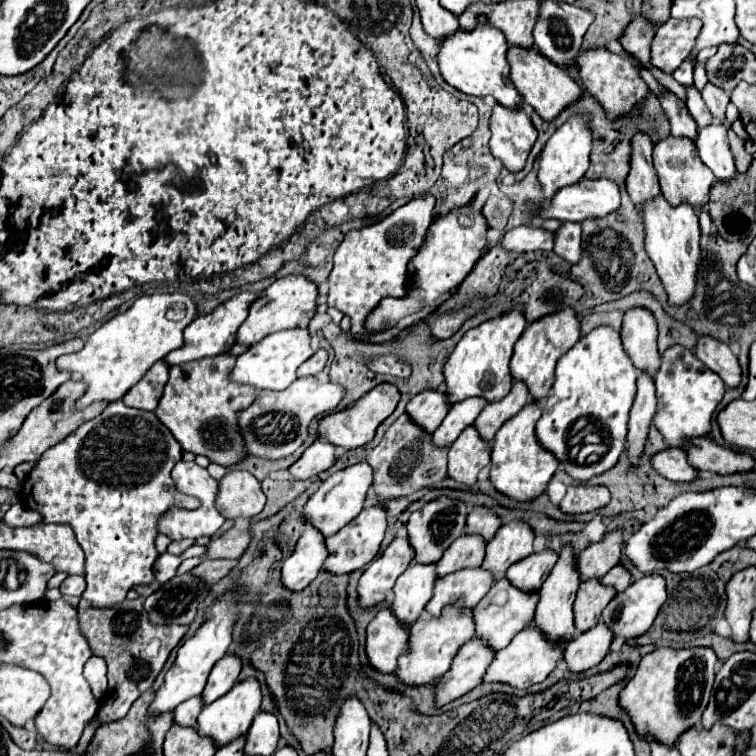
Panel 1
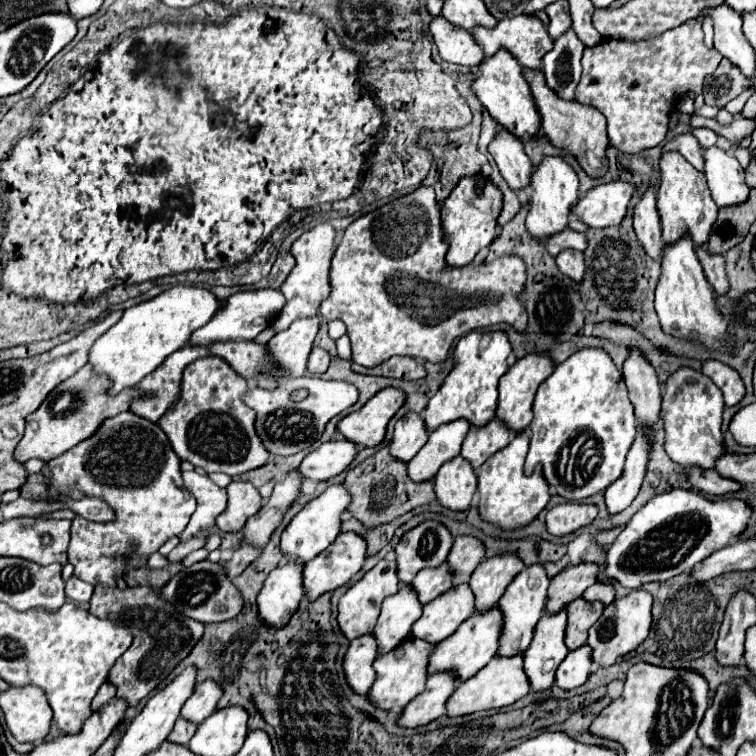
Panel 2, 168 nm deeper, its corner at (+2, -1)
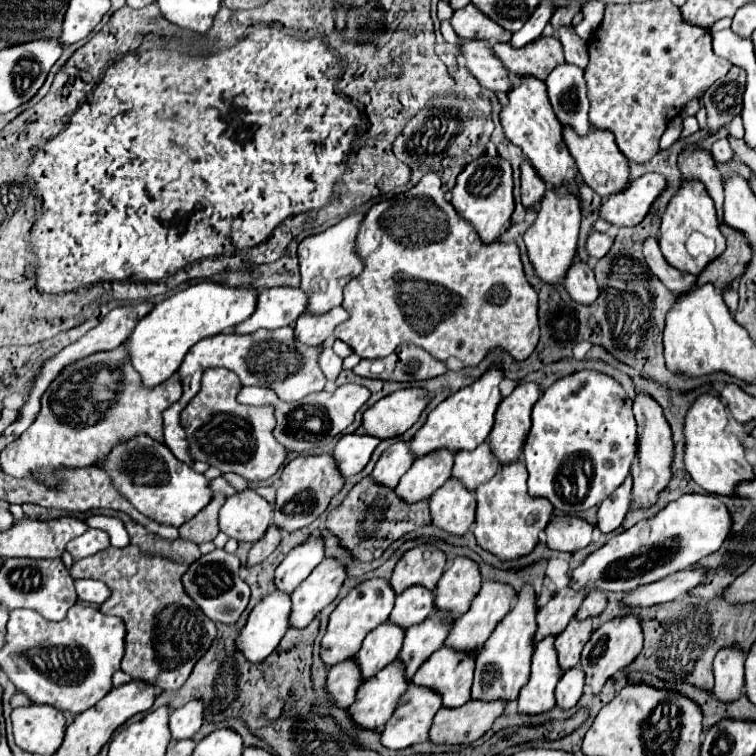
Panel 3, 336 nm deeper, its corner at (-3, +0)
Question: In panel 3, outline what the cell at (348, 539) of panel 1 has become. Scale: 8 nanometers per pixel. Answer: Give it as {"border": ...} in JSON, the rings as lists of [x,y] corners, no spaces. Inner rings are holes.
{"border":[[[323,559],[313,573],[291,595],[289,627],[305,629],[313,617],[327,607],[345,581],[345,569],[337,559]]]}

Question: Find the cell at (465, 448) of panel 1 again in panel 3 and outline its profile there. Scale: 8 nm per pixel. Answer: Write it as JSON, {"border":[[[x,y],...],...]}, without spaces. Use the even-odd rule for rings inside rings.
{"border":[[[449,479],[445,487],[431,495],[431,523],[451,535],[463,537],[475,521],[475,505],[475,493],[457,483],[457,479]]]}

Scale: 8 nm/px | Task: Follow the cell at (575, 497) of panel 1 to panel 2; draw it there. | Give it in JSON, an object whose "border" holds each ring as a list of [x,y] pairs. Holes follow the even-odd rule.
{"border":[[[562,502],[548,510],[546,514],[546,526],[550,534],[564,536],[570,534],[582,526],[588,526],[598,514],[596,504],[584,504],[584,502]]]}

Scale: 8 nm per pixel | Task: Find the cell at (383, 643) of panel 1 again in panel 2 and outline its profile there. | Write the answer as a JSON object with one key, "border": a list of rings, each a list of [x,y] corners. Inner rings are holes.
{"border":[[[358,636],[356,640],[350,642],[350,648],[344,656],[344,672],[348,678],[348,684],[354,688],[358,694],[366,694],[370,686],[374,684],[374,660],[376,660],[376,640],[370,636]]]}

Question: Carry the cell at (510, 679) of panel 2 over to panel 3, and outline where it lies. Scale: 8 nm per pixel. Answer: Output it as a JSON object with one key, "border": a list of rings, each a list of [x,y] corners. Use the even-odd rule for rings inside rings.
{"border":[[[469,701],[457,709],[439,709],[429,729],[431,743],[471,745],[481,739],[505,709],[503,701]]]}

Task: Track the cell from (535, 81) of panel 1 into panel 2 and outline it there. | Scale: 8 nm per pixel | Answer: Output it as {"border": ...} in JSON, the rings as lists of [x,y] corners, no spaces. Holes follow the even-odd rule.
{"border":[[[528,68],[522,70],[524,78],[530,84],[530,92],[532,98],[536,100],[536,108],[540,112],[540,120],[542,120],[542,132],[550,138],[550,142],[554,146],[566,148],[570,154],[574,154],[580,162],[580,166],[586,170],[586,174],[590,176],[604,176],[604,172],[608,170],[608,160],[606,160],[606,146],[608,146],[608,136],[606,136],[606,120],[604,114],[596,108],[590,108],[588,104],[578,104],[578,100],[560,100],[560,96],[556,96],[556,92],[552,92],[546,84],[544,84],[544,74],[542,70],[532,70],[528,72]]]}

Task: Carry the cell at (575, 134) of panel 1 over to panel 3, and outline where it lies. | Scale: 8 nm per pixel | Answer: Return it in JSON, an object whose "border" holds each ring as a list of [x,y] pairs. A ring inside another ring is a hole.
{"border":[[[549,189],[539,203],[539,217],[525,233],[525,247],[535,275],[547,285],[561,285],[577,255],[577,237],[581,225],[581,207],[565,189]]]}

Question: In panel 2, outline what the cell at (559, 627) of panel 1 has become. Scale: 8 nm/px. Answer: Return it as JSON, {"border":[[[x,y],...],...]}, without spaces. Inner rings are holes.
{"border":[[[566,610],[556,612],[556,616],[548,616],[548,612],[544,612],[540,624],[536,624],[532,644],[524,652],[524,672],[530,680],[532,690],[550,688],[554,684],[556,668],[570,652],[564,644],[566,620]]]}

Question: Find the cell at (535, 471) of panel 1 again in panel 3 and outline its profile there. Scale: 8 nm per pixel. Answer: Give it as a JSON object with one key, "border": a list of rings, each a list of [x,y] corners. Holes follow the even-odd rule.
{"border":[[[515,461],[501,467],[501,471],[489,483],[477,487],[475,491],[477,519],[473,535],[481,549],[493,553],[501,561],[513,561],[523,555],[529,555],[539,543],[539,533],[551,521],[553,513],[551,503],[547,503],[545,499],[529,497],[525,483],[527,483],[525,463]]]}

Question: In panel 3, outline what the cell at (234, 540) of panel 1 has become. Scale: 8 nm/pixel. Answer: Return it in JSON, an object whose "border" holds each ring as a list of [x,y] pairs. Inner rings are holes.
{"border":[[[299,455],[289,461],[281,473],[281,485],[277,489],[275,525],[285,531],[301,529],[313,523],[329,505],[329,501],[343,489],[345,479],[337,471],[333,455]]]}

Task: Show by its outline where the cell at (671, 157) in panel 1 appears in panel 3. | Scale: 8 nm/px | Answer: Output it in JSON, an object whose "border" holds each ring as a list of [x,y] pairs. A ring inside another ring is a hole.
{"border":[[[683,181],[681,189],[677,191],[677,195],[671,199],[665,215],[663,215],[663,223],[661,223],[661,231],[659,231],[659,247],[665,255],[665,259],[671,263],[671,267],[691,273],[691,275],[699,275],[707,265],[709,265],[709,257],[697,257],[693,259],[687,249],[685,249],[685,241],[689,239],[689,235],[693,231],[699,231],[711,239],[717,241],[717,257],[725,251],[725,237],[719,231],[719,221],[717,221],[717,213],[715,213],[715,205],[713,199],[709,197],[709,193],[705,191],[705,187],[699,181]]]}

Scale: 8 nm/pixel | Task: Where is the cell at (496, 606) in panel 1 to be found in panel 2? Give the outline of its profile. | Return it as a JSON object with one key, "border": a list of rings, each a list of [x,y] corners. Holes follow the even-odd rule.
{"border":[[[496,606],[494,610],[488,612],[474,612],[468,620],[464,620],[464,624],[460,624],[460,628],[452,636],[448,636],[448,640],[442,640],[436,646],[436,650],[430,656],[428,672],[434,674],[440,670],[456,670],[460,680],[468,680],[496,656],[498,646],[500,646],[500,608]]]}

